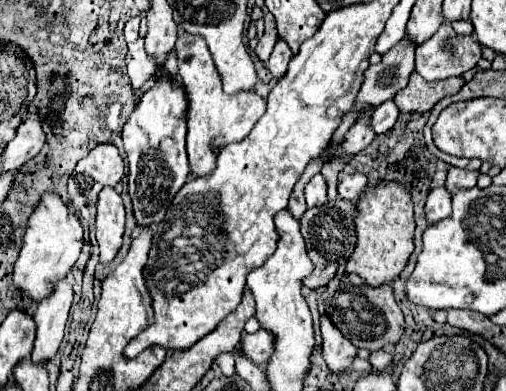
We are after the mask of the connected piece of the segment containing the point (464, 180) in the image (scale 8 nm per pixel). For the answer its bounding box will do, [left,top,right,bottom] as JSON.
[445,167,479,193]

